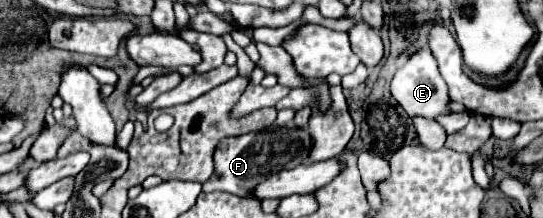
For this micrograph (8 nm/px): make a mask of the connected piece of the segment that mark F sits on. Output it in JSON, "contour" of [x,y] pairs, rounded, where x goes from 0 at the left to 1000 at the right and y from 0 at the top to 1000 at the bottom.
{"contour":[[[495,578],[481,606],[459,606],[448,624],[425,624],[411,633],[392,706],[396,734],[396,789],[392,807],[374,844],[374,881],[425,881],[425,890],[444,890],[444,899],[462,899],[466,872],[499,798],[517,789],[521,771],[540,771],[551,761],[565,734],[569,716],[569,606],[565,587],[543,587],[543,578]]]}

